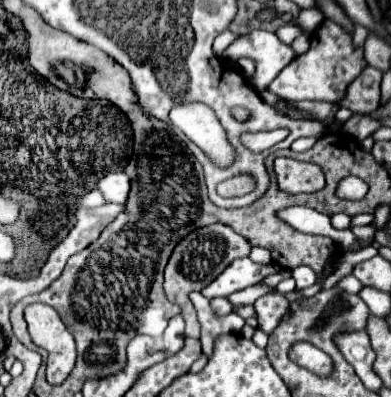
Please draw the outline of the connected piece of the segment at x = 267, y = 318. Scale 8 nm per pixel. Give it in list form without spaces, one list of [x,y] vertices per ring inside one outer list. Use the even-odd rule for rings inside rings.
[[[272,293],[272,295],[264,295],[260,299],[256,299],[254,309],[258,313],[258,323],[260,329],[270,333],[278,321],[288,313],[288,299],[280,293]]]

